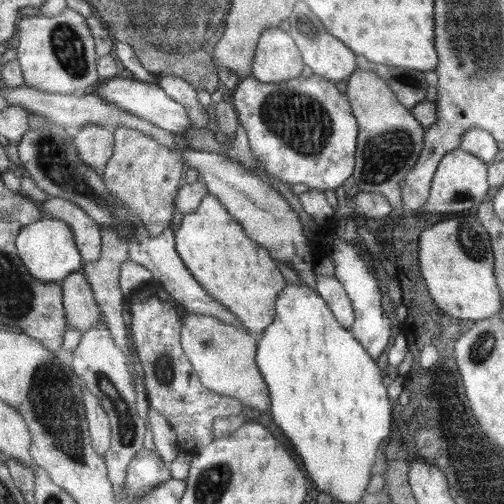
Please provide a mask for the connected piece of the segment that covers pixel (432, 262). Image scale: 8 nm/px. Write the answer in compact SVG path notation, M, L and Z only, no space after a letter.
M474 216L434 223L421 232L418 243L420 272L438 311L458 320L482 320L498 314L501 290L498 288L493 248L489 234Z

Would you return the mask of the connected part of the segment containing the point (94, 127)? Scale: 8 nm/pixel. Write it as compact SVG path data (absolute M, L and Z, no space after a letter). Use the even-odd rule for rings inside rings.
M91 124L76 131L75 135L76 145L83 160L104 176L108 163L115 155L115 132L108 130L104 125Z

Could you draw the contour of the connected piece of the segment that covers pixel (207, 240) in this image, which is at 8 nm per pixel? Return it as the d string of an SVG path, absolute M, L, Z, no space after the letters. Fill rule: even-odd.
M207 194L196 211L184 214L180 229L175 234L178 250L195 279L216 300L239 316L250 334L261 336L276 316L276 297L286 285L278 262L247 235L239 221L234 220L214 195Z

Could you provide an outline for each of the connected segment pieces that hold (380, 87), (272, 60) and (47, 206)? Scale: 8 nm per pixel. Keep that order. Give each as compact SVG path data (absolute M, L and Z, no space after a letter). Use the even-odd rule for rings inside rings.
M356 67L356 71L347 80L346 94L352 112L358 124L357 148L355 153L355 166L352 178L356 188L364 192L380 193L388 204L392 206L392 216L398 216L402 212L402 188L400 182L405 180L407 172L416 164L418 157L424 149L425 128L421 125L412 112L403 104L400 104L392 89L384 82L384 79L375 72Z
M278 27L260 35L254 57L252 77L263 83L279 83L300 77L304 62L292 36Z
M49 196L44 202L43 212L71 224L85 261L98 262L102 258L103 229L84 208L72 200Z

